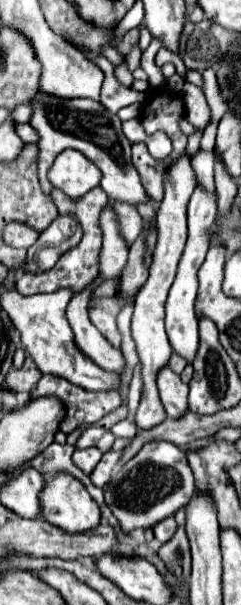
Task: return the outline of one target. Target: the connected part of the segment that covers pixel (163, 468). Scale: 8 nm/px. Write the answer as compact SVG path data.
M150 441L124 467L120 467L120 471L116 471L116 477L104 491L104 497L112 513L118 517L122 531L128 533L136 527L148 529L156 521L174 515L190 501L194 491L194 475L186 455L168 441Z

